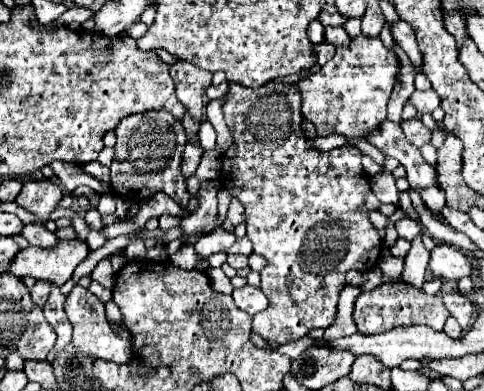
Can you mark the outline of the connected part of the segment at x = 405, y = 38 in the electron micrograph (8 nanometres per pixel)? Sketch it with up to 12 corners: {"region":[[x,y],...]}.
{"region":[[399,20],[391,34],[417,70],[423,68],[413,28]]}

